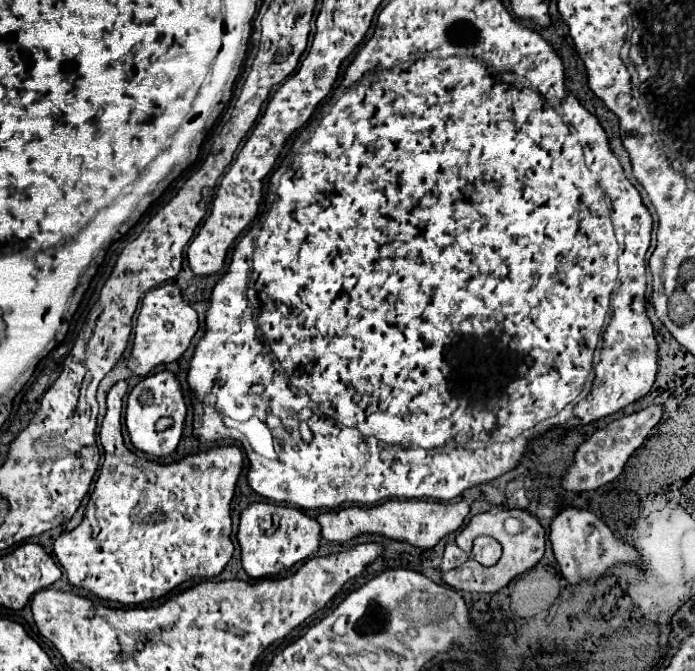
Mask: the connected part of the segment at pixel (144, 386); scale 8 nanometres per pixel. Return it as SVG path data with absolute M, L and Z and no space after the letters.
M168 369L140 379L128 395L126 429L128 429L130 441L134 443L136 449L148 453L150 457L166 457L176 449L182 437L184 419L186 419L184 393L176 373Z

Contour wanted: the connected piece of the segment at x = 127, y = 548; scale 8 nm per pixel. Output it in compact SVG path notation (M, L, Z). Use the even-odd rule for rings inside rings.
M118 381L110 393L108 393L108 413L102 421L102 427L100 427L100 443L102 447L116 447L116 451L128 451L126 457L112 457L112 461L104 461L102 465L102 477L98 477L98 483L92 493L90 493L90 501L86 505L86 511L84 511L84 519L82 523L68 531L68 533L62 533L56 541L54 541L54 555L58 559L58 563L62 565L62 569L66 571L68 575L68 581L76 587L84 587L88 589L90 593L98 595L100 599L104 601L114 601L114 603L122 603L122 605L138 605L138 603L144 603L144 601L150 601L150 599L158 599L162 595L166 595L168 591L172 591L174 587L178 587L180 583L188 581L188 579L212 579L214 575L222 573L222 569L226 567L226 563L230 561L230 553L232 553L232 541L230 541L230 531L232 531L232 521L230 521L230 501L234 497L234 487L236 487L236 481L240 477L240 471L242 471L242 451L240 447L236 445L218 445L218 447L212 447L208 451L198 451L194 455L186 455L182 457L180 461L172 461L172 463L162 463L162 461L142 461L134 451L126 449L124 445L124 439L122 439L122 425L120 425L120 411L122 411L122 397L126 395L128 391L128 383L126 381Z

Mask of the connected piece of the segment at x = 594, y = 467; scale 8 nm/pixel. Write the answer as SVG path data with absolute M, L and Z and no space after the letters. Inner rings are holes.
M664 403L650 405L634 415L626 415L618 421L612 421L608 427L596 431L586 443L582 443L578 447L576 457L574 457L574 465L566 471L562 487L568 491L590 491L590 489L598 489L600 485L614 481L622 473L628 457L642 445L642 441L646 439L650 429L662 419L664 411L666 411Z

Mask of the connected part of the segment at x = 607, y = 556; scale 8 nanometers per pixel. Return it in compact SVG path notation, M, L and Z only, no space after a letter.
M566 507L556 515L556 519L550 525L550 541L552 541L554 555L560 563L562 575L570 583L580 583L584 579L596 581L610 567L614 567L618 563L636 563L636 561L640 561L640 555L636 553L636 549L618 541L612 535L610 527L602 519L598 519L590 511L582 511L582 509L574 509L574 507Z

